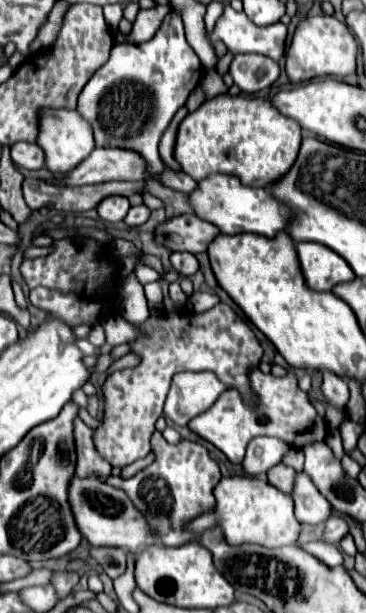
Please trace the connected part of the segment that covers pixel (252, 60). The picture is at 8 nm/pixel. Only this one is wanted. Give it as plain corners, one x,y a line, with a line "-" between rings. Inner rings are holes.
238,54
230,64
230,74
242,92
254,94
278,78
278,64
268,56

